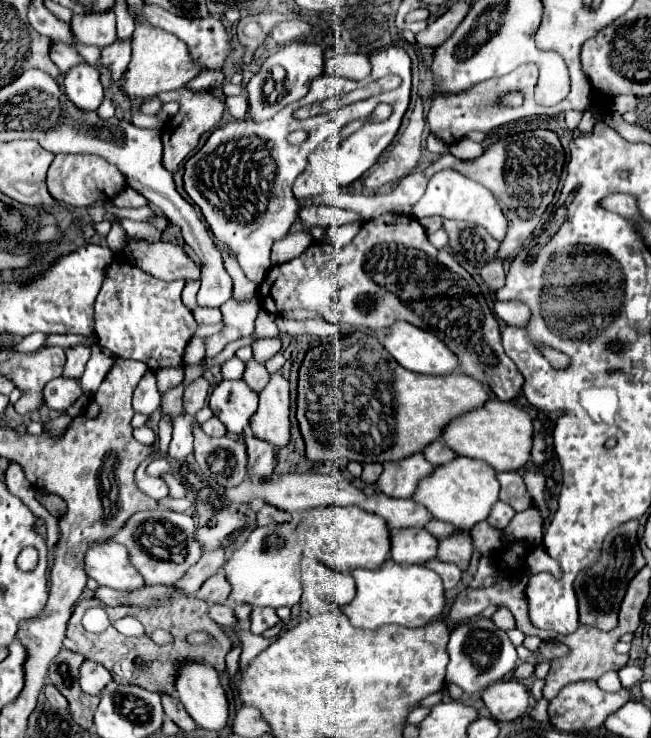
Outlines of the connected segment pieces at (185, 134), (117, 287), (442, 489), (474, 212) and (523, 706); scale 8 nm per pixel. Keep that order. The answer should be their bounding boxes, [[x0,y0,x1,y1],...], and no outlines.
[[159,88,225,174],[94,258,197,370],[413,456,499,530],[411,170,505,240],[483,678,529,722]]

